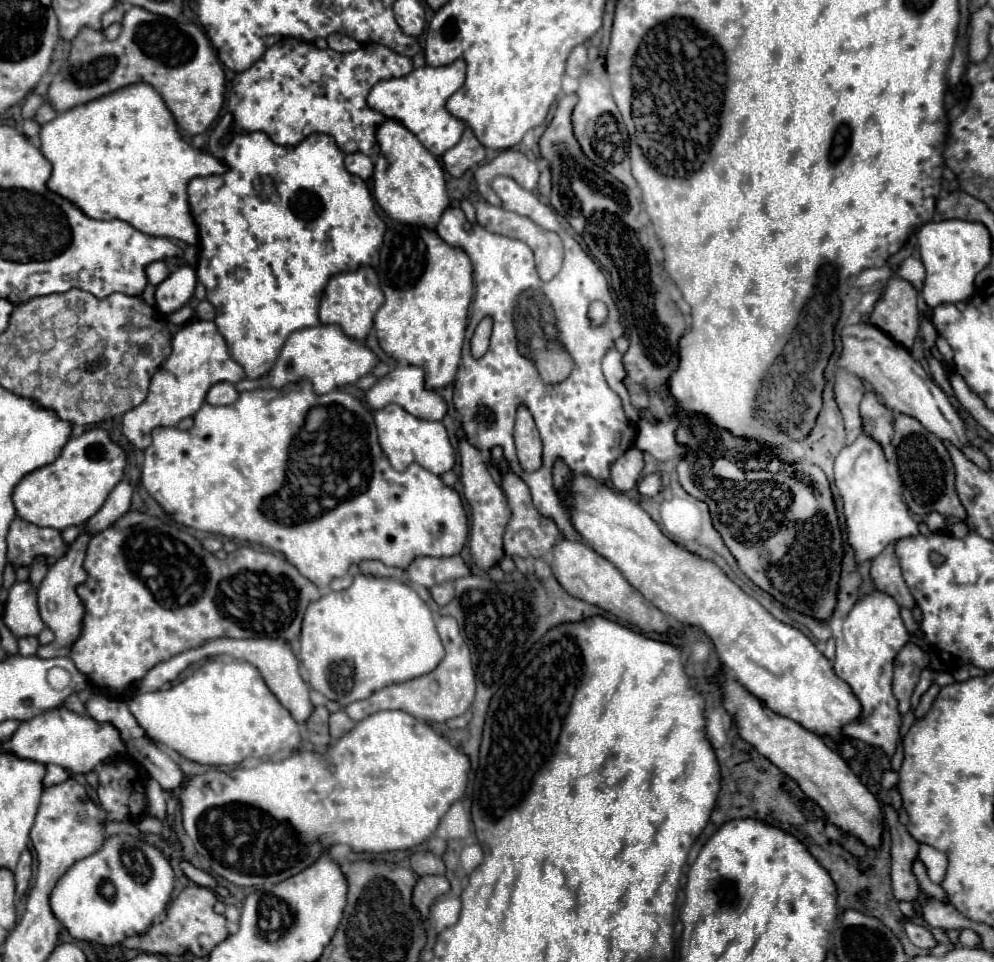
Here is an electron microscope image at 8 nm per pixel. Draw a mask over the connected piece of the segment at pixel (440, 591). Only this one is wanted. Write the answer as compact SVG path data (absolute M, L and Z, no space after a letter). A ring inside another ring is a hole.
M445 581L445 583L439 583L439 585L433 585L433 587L431 587L431 595L433 595L433 599L435 599L441 607L447 605L447 603L453 599L453 593L455 593L453 581Z

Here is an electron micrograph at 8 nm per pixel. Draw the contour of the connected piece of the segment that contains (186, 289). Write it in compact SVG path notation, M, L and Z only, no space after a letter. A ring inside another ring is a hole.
M179 267L177 271L173 271L159 287L155 293L155 301L161 313L169 315L177 309L181 309L195 291L195 271L191 267Z

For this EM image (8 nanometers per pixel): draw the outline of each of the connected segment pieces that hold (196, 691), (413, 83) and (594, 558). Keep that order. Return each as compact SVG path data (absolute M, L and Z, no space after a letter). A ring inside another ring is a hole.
M207 661L191 677L175 683L165 691L137 693L129 701L129 711L137 717L147 737L161 741L189 761L201 765L235 765L245 757L269 757L281 749L297 749L301 743L301 731L291 713L269 691L259 671L249 663L221 663Z
M457 59L451 65L443 65L443 67L425 65L425 67L413 69L405 77L383 79L371 89L371 93L367 97L367 103L369 103L371 109L383 113L385 117L401 121L411 133L417 135L417 139L433 155L439 157L447 149L457 145L457 141L461 139L461 133L465 129L465 123L461 119L457 119L457 117L453 117L445 107L447 99L463 85L465 69L467 69L465 61Z
M561 539L553 547L551 569L553 569L555 579L561 583L561 587L569 595L583 599L587 603L593 603L593 605L613 613L615 617L619 617L631 625L637 625L643 631L657 631L657 633L671 631L671 627L667 625L667 619L661 615L661 611L653 603L645 601L645 597L637 589L633 589L633 585L629 585L629 581L621 575L621 571L613 563L609 563L605 557L597 555L585 543Z

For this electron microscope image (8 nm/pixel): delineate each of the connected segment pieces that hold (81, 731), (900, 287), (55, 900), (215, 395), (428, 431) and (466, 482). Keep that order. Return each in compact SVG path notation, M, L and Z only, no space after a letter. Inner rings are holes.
M51 709L45 711L29 721L25 721L17 733L3 743L1 751L15 753L17 757L39 761L39 763L55 763L61 765L63 769L69 769L73 773L89 773L103 761L111 761L117 757L117 753L125 753L125 745L121 745L117 729L113 725L97 725L91 717L81 717L69 709ZM67 723L67 725L63 725Z
M891 277L885 285L883 299L871 313L871 325L881 329L905 349L911 349L919 333L917 289L907 281Z
M113 835L105 841L105 845L97 853L77 861L59 879L59 883L51 893L51 909L75 939L85 939L101 945L117 945L125 937L141 935L153 923L153 919L165 911L171 893L173 893L173 869L169 861L163 857L163 853L141 839L129 835L127 837Z
M217 383L209 389L207 393L207 403L211 405L231 405L233 401L237 401L239 393L235 391L235 387L231 383Z
M393 403L393 405L387 405L379 411L375 411L375 425L377 425L381 447L387 455L387 459L391 461L393 469L405 471L411 463L419 463L421 467L425 467L427 471L431 471L435 475L443 475L453 469L455 449L449 441L447 429L443 427L441 421L417 419L411 413L407 413L403 407Z
M457 429L459 437L459 455L461 455L461 483L467 503L471 505L471 533L469 533L469 549L475 565L479 565L483 571L497 565L497 561L503 557L503 533L509 521L509 507L505 501L503 491L493 481L487 463L477 447L473 447L465 439L465 431Z

